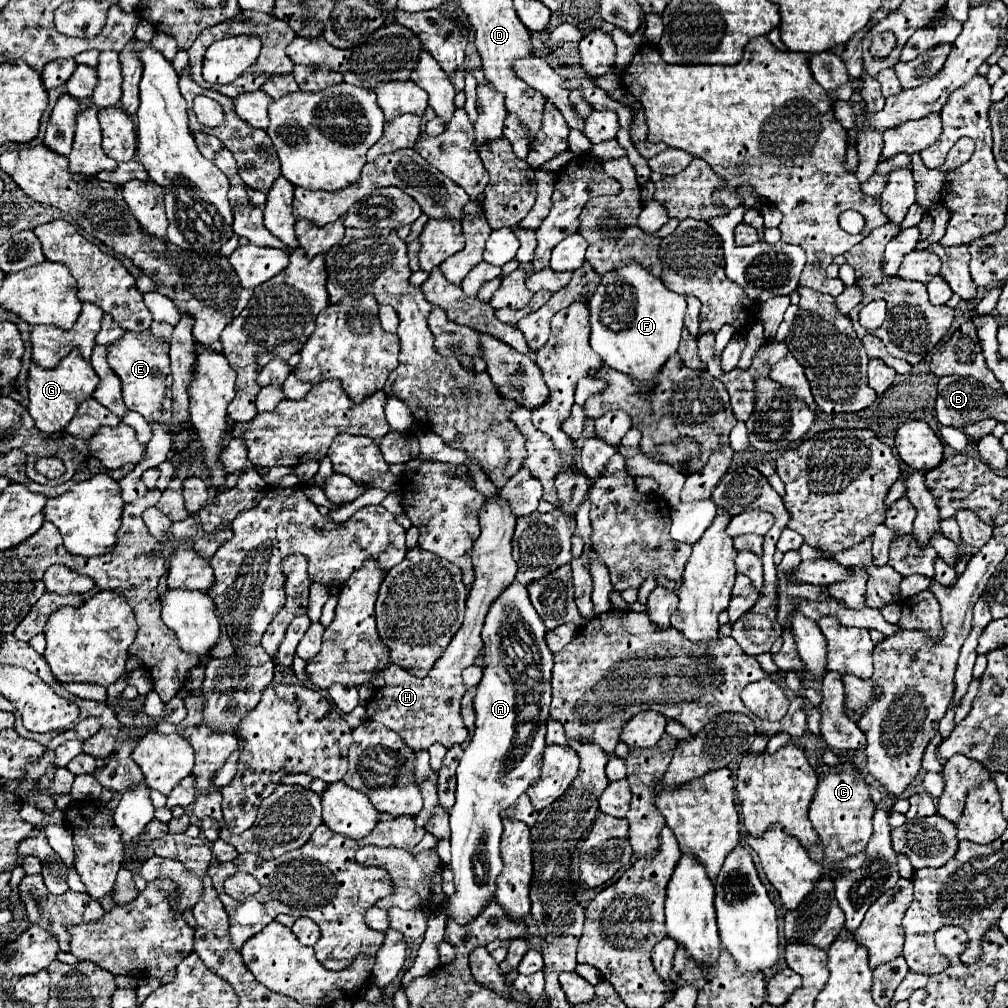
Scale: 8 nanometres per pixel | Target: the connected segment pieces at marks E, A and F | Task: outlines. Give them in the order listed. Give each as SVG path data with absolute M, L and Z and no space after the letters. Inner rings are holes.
M150 331L128 333L108 347L108 363L122 381L126 407L138 411L146 421L162 421L170 427L172 395L168 393L168 389L172 385L172 377L168 373L168 343L156 339Z
M516 581L492 603L486 623L482 629L484 639L484 677L478 683L478 691L474 697L474 711L476 711L476 731L470 739L468 747L464 749L464 757L458 765L456 779L456 805L450 813L450 843L452 843L452 861L450 867L454 871L454 885L456 893L448 897L450 901L450 915L458 923L468 923L480 909L492 899L496 889L494 881L502 871L500 859L500 835L502 835L502 821L500 811L508 809L516 803L516 799L532 787L542 775L542 753L546 749L546 721L548 721L548 707L550 707L550 673L552 673L552 653L544 641L546 627L540 621L536 609L528 601L528 591L524 585Z
M632 261L622 269L608 271L600 277L588 309L592 349L608 367L630 375L642 391L648 391L654 385L660 367L680 345L682 319L686 315L684 297L670 291L660 277L652 277L644 265Z

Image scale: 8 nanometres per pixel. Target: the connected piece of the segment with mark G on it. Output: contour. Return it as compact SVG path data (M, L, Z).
M76 349L68 357L64 357L60 361L60 365L54 369L42 369L32 363L30 375L28 375L28 399L30 399L28 411L30 411L36 427L44 433L64 431L66 425L72 421L72 417L76 417L78 405L92 397L98 383L100 383L100 379L94 373L92 365L86 363Z

